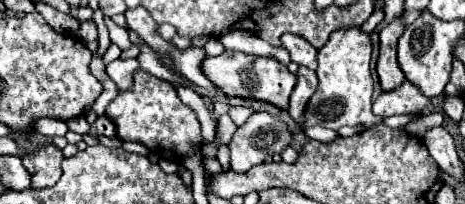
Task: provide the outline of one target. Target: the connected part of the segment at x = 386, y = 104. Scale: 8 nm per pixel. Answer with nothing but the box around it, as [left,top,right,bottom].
[374,81,430,117]

